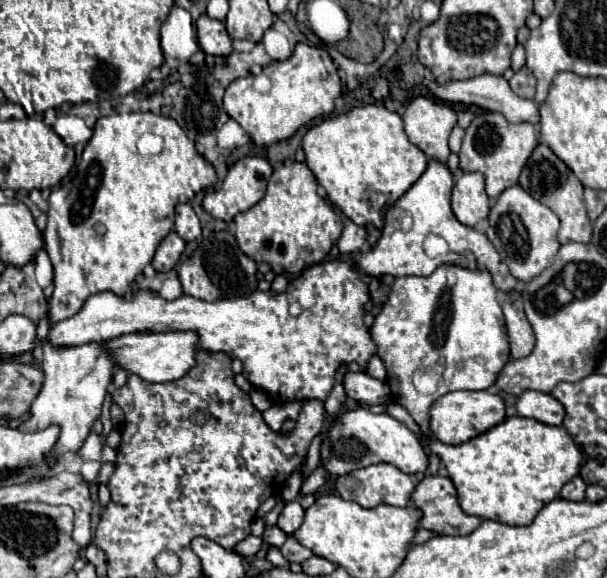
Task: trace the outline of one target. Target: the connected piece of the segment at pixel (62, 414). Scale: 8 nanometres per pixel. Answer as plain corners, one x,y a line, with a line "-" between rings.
44,344
44,384
30,408
30,418
18,426
20,432
44,430
52,424
60,426
60,436
54,448
46,454
46,460
58,460
68,452
76,452
88,438
92,424
100,418
100,410
106,398
106,388
112,382
114,362
102,344
86,344
58,350
56,346

